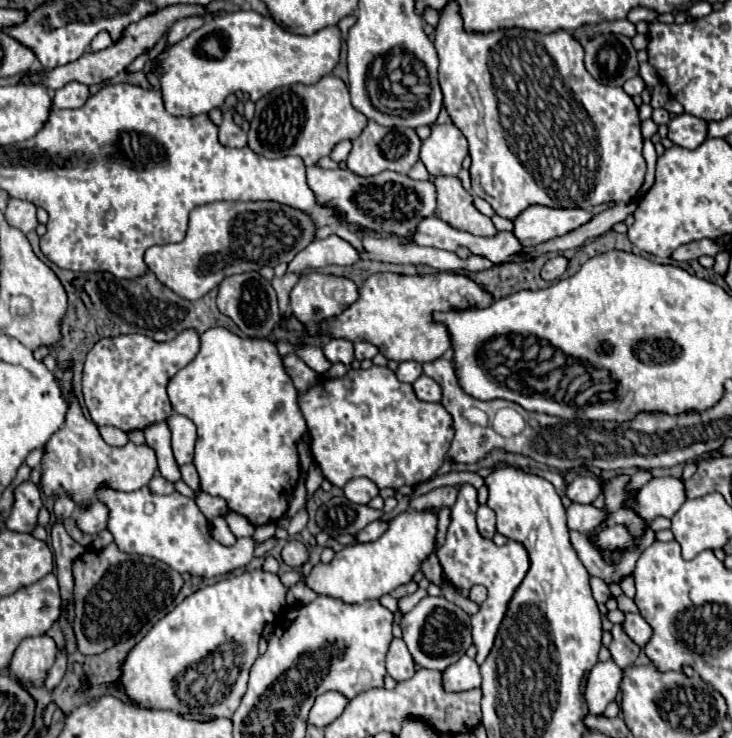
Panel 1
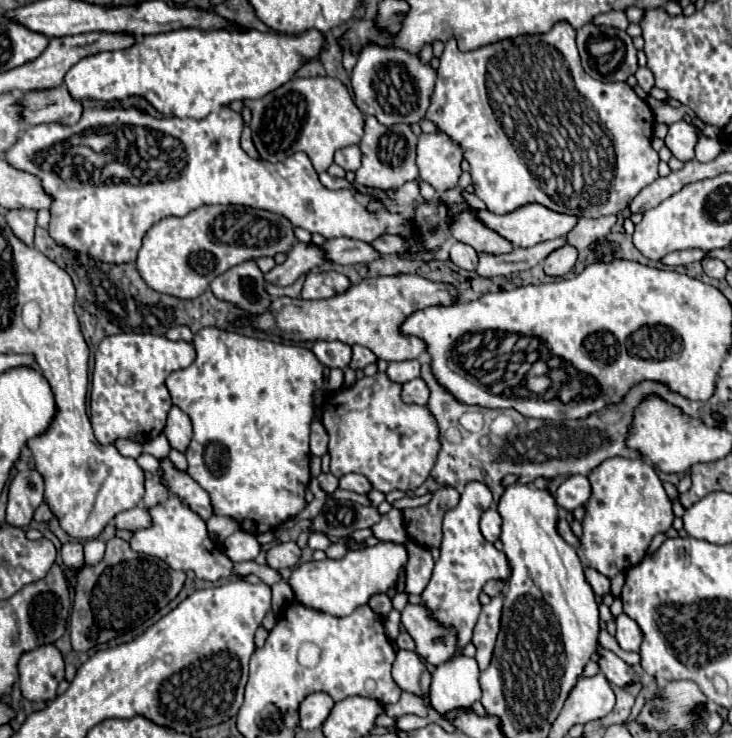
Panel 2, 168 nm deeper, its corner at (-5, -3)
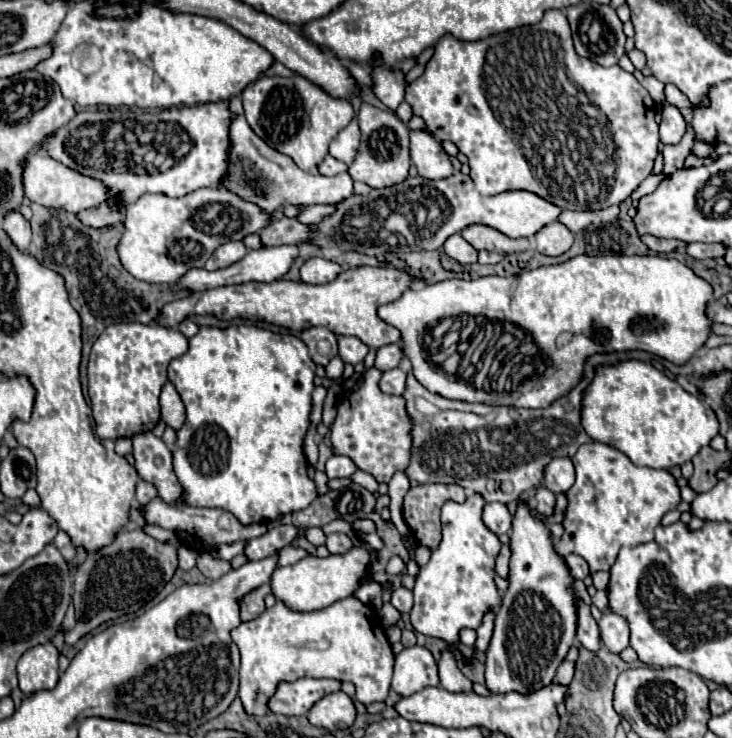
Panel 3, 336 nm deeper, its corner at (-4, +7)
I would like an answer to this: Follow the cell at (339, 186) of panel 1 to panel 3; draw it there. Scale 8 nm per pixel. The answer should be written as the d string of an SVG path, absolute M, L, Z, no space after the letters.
M326 155L324 161L318 165L318 173L324 173L324 175L336 175L336 173L340 173L340 161L330 157L330 155Z

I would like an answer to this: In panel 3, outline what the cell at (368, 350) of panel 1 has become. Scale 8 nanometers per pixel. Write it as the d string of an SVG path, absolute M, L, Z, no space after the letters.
M338 335L338 355L344 363L356 365L356 363L364 361L366 353L368 353L368 345L364 345L358 337Z

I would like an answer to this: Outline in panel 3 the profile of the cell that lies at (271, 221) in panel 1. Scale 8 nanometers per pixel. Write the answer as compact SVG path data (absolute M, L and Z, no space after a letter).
M196 189L184 197L168 197L164 193L146 193L136 203L126 205L124 211L124 233L116 245L118 257L122 267L134 275L136 279L148 281L148 283L172 283L178 281L188 269L204 267L206 259L228 241L242 241L248 233L262 231L270 221L270 215L260 213L256 205L248 201L240 201L234 193L222 191L222 189Z

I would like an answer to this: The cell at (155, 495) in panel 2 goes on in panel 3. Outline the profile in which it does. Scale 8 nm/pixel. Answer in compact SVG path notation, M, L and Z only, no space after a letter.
M148 481L136 483L136 499L138 499L140 505L148 505L156 497L158 497L158 491L156 491L154 485L148 485Z

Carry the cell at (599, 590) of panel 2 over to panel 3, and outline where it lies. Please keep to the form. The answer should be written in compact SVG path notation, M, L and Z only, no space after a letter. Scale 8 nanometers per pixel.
M568 555L568 557L564 557L564 563L566 563L568 571L570 571L570 577L574 577L574 579L584 579L584 577L590 575L588 573L588 563L582 557Z

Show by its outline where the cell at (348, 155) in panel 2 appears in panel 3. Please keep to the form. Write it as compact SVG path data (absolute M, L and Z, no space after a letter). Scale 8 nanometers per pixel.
M352 119L350 125L346 129L342 129L332 145L330 145L330 155L346 165L350 165L356 157L356 149L358 149L358 143L360 143L360 129L358 129L358 121Z

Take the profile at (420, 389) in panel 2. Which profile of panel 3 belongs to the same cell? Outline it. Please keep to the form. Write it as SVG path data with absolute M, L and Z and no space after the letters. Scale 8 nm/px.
M402 369L384 371L380 377L380 391L386 395L402 395L406 387L406 373Z

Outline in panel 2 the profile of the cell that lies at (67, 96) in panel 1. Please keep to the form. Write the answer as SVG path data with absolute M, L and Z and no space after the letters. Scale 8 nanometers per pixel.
M65 85L49 89L49 91L31 91L25 93L21 99L25 103L25 123L37 125L37 123L65 123L73 125L79 121L83 113L81 101L73 99Z

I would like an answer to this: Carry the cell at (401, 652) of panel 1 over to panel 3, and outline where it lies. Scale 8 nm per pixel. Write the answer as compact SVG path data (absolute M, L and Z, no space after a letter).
M414 645L396 655L392 689L398 695L408 697L430 685L438 687L440 679L438 679L438 665L428 649Z

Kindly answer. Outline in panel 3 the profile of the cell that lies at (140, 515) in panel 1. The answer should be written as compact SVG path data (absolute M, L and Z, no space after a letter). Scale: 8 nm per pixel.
M291 545L283 548L279 552L279 557L278 557L278 565L277 566L288 566L296 563L300 559L306 557L308 553L301 549L301 548L295 548Z

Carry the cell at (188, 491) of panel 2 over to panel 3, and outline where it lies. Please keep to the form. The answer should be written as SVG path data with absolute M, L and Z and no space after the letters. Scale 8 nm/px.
M140 433L132 437L132 447L138 475L158 489L158 497L164 503L176 503L182 489L172 469L168 445L152 433Z

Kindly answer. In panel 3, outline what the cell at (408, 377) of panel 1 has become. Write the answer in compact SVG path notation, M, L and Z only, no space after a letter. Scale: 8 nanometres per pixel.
M390 343L390 345L384 345L380 349L376 349L376 359L374 359L374 367L380 369L380 371L388 371L388 369L394 369L400 365L404 353L400 349L398 343Z

